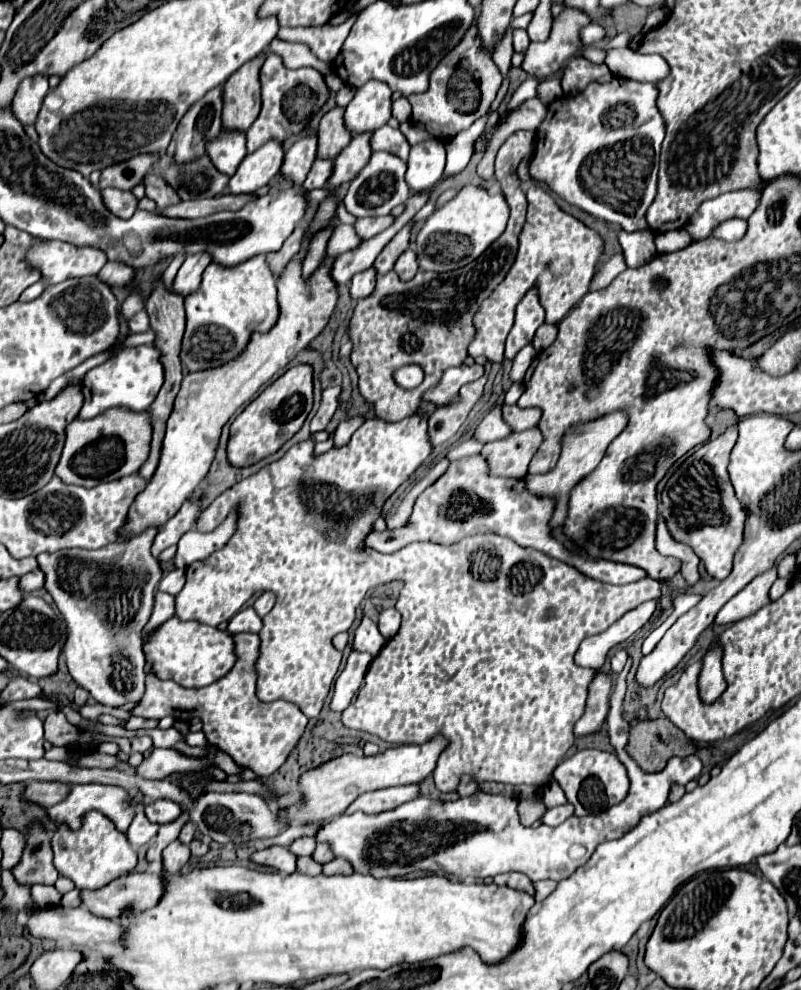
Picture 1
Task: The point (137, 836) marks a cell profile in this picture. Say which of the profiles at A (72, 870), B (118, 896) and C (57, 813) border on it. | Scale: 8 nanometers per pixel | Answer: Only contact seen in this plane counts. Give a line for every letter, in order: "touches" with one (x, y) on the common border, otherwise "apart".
A: touches (129, 843)
B: apart
C: touches (131, 820)

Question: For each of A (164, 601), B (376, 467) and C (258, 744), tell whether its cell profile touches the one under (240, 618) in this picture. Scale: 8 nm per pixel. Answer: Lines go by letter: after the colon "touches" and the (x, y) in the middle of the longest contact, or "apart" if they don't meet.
A: apart
B: touches (234, 614)
C: touches (245, 632)

